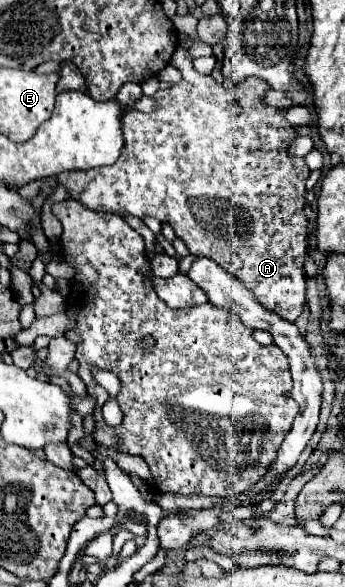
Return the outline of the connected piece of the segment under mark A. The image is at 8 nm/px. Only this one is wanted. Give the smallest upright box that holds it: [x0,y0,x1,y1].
[57,47,309,321]

